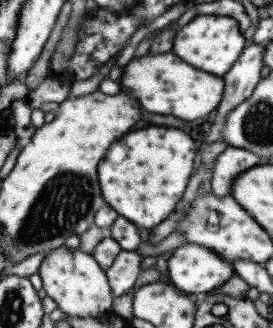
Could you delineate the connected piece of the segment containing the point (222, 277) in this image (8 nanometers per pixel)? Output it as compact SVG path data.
M195 243L182 244L165 264L169 283L187 295L208 294L227 283L234 274L233 266L215 251Z

